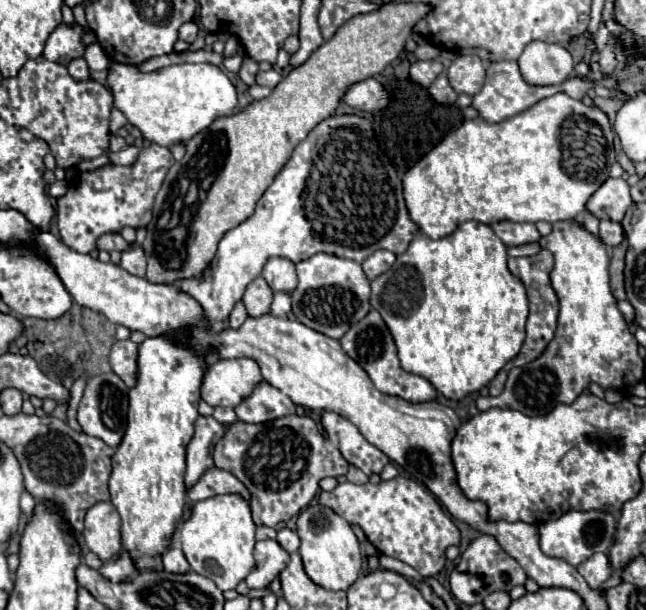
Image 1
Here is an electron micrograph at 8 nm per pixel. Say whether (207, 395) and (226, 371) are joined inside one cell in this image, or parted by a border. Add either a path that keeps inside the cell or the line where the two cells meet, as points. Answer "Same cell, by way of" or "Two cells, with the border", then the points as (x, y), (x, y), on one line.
Same cell, by way of (221, 386)

